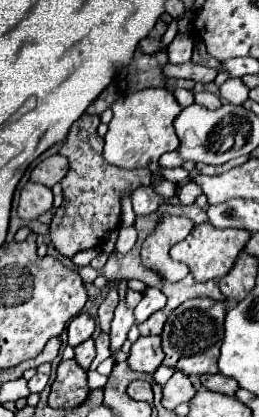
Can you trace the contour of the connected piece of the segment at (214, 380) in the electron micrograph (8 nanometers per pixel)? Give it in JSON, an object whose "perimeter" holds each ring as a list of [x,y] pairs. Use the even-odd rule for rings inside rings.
{"perimeter":[[[216,373],[216,375],[202,375],[202,385],[210,391],[218,391],[218,393],[224,393],[224,395],[234,395],[236,389],[238,389],[238,381],[234,381],[232,377],[226,377],[222,373]]]}

